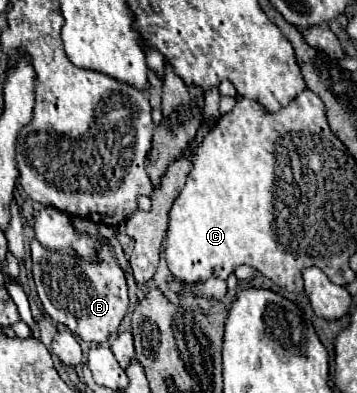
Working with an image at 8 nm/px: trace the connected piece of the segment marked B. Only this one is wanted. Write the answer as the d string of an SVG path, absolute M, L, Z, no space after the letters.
M37 239L31 241L33 257L33 279L37 295L43 303L45 313L55 321L71 329L79 339L87 343L105 343L117 333L123 317L127 315L127 281L125 273L115 261L111 245L105 245L99 253L99 263L85 263L71 255L49 251L41 247Z

